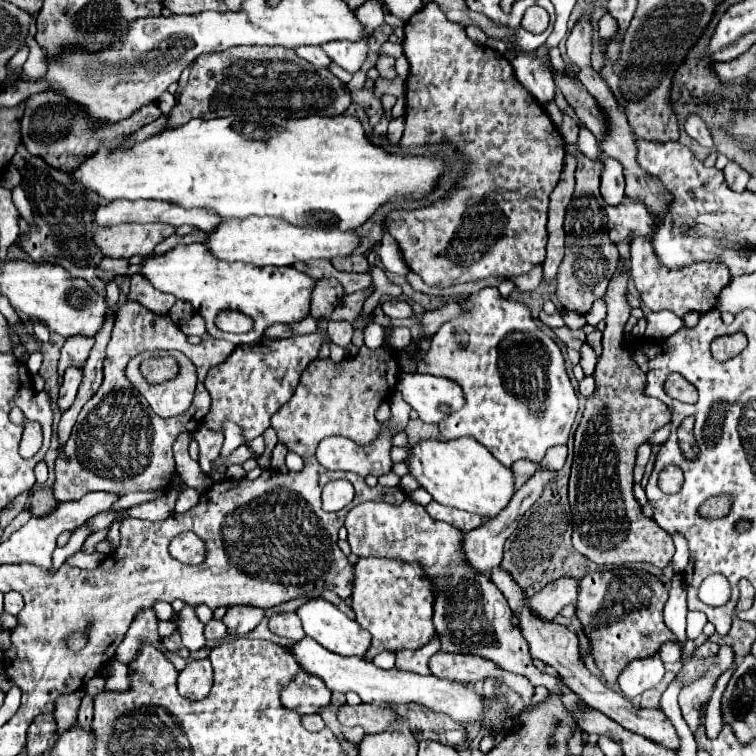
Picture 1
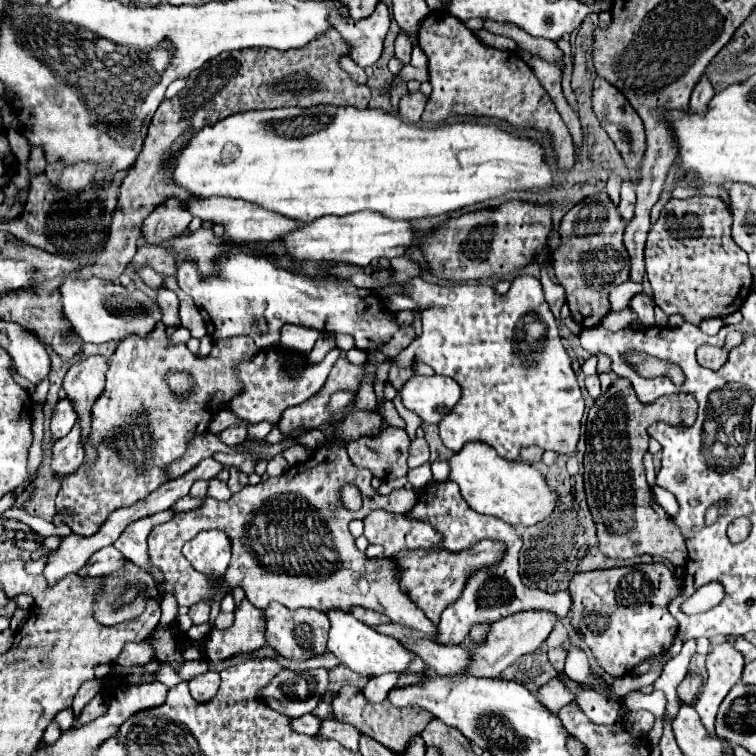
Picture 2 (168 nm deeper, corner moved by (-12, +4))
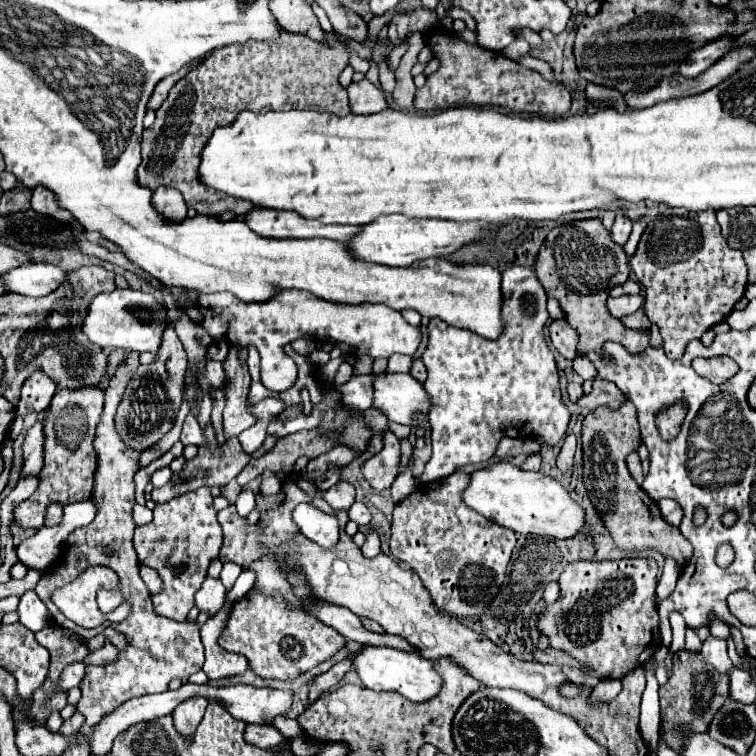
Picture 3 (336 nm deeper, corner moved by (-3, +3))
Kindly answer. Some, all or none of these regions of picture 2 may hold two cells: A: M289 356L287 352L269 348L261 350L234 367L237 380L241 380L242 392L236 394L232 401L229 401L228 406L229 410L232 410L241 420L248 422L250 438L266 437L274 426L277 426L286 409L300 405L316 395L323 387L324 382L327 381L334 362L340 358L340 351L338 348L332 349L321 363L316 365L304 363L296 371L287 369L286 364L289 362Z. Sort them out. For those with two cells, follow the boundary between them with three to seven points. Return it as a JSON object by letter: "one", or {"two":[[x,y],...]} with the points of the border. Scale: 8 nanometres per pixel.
{"A":{"two":[[248,422],[268,421],[275,425]]}}

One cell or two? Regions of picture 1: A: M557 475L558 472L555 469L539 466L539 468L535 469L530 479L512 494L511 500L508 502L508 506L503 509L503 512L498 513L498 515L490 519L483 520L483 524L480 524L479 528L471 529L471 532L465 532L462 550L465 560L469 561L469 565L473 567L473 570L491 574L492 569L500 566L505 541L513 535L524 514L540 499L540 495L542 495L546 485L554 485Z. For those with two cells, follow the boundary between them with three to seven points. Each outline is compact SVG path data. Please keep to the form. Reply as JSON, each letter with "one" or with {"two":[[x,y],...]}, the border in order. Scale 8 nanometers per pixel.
{"A":"one"}

